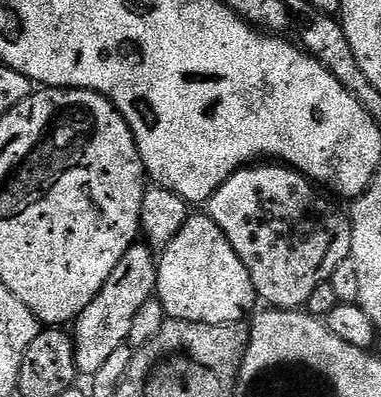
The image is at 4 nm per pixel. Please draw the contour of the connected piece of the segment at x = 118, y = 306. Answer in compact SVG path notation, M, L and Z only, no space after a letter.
M143 242L132 244L131 249L121 258L121 262L117 262L117 266L113 266L113 274L108 278L107 285L99 291L97 298L93 298L93 302L89 302L89 306L85 306L85 310L73 324L75 366L80 377L94 378L97 370L101 370L101 366L105 366L105 361L113 354L113 350L128 343L129 329L133 326L133 318L136 316L137 310L141 310L141 306L145 306L145 302L149 302L155 296L158 273L159 265L156 253L152 252Z

